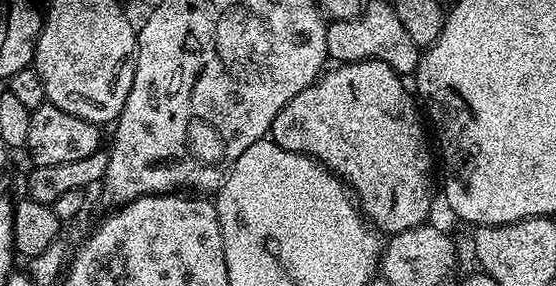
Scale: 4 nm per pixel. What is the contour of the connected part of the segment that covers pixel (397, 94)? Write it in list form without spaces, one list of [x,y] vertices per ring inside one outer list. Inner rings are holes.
[[[378,59],[342,63],[334,68],[334,71],[326,70],[317,82],[283,105],[273,122],[272,142],[297,155],[317,160],[343,180],[355,196],[361,214],[378,232],[396,233],[422,226],[428,220],[425,218],[433,203],[433,159],[425,140],[427,127],[414,96],[411,91],[409,96],[408,89],[401,84],[404,83],[402,76]]]

